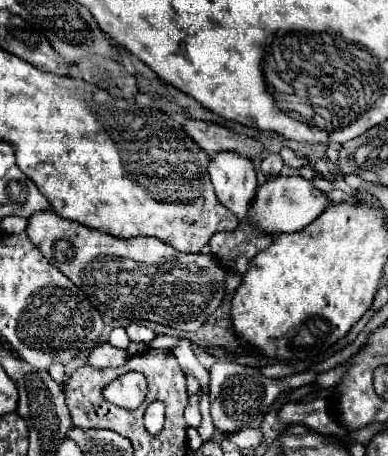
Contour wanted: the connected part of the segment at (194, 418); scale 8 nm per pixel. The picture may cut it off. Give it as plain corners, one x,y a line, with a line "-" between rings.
198,391
196,395
192,395
190,401
188,401
188,407
186,407
186,411
184,411
184,417
186,417
186,421
188,421
190,427
198,427
198,425
200,425
200,419
202,419
202,417
200,417
200,407
198,407
200,395
202,395
202,391

